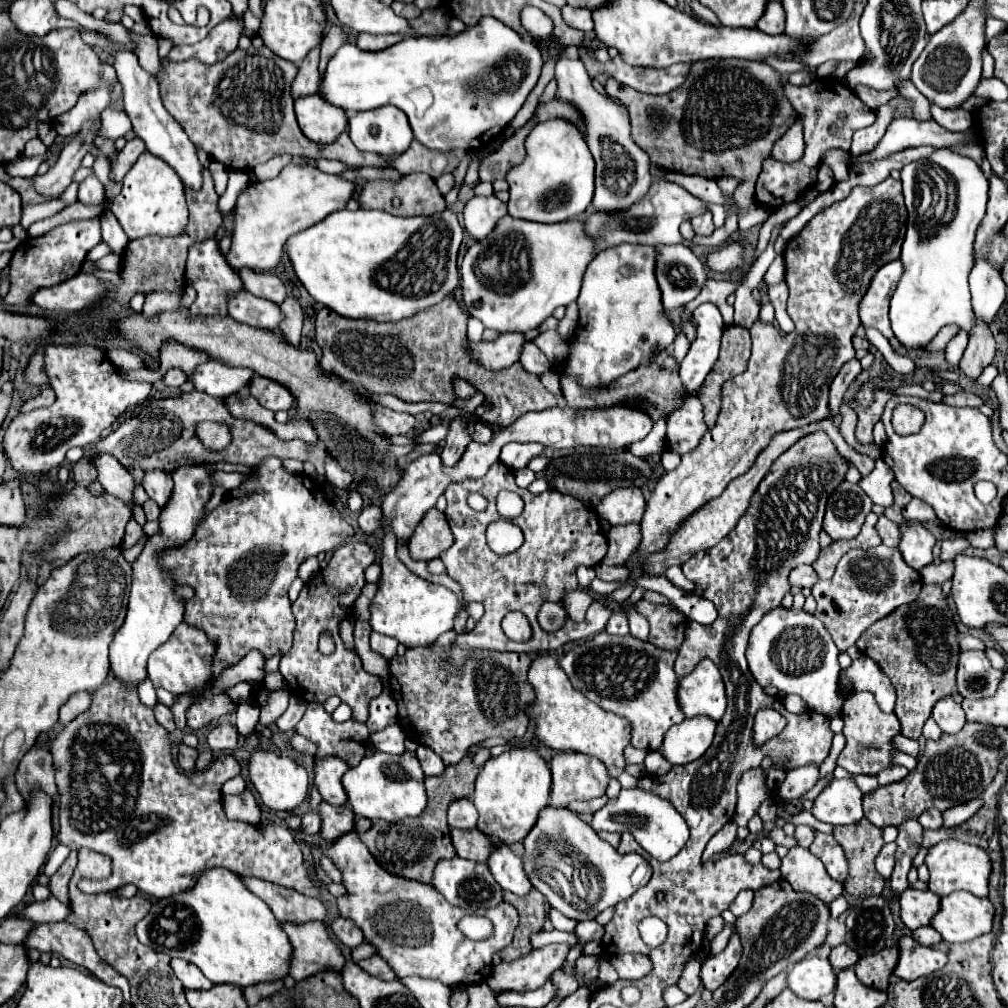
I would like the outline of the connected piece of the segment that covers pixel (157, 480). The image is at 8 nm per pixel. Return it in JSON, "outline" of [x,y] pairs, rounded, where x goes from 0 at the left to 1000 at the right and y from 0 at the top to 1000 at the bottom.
{"outline":[[[145,467],[141,483],[145,485],[147,493],[153,495],[159,501],[159,505],[163,505],[165,499],[169,497],[169,493],[171,493],[173,477],[171,477],[169,469],[163,469],[163,467]]]}

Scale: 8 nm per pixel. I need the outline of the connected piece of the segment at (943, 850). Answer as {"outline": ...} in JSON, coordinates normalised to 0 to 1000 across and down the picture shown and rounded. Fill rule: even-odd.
{"outline":[[[948,832],[942,834],[933,834],[931,838],[921,842],[921,848],[917,852],[921,864],[923,864],[923,884],[927,884],[929,888],[937,890],[942,888],[946,884],[962,884],[970,890],[978,890],[980,888],[980,870],[982,870],[982,850],[978,848],[976,842],[962,838],[962,836],[954,836]]]}

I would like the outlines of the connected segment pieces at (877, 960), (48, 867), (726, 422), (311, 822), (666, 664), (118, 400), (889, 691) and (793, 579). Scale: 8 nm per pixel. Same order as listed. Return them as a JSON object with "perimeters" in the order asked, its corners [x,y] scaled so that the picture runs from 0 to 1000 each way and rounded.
{"perimeters":[[[[889,939],[885,941],[875,941],[873,945],[867,945],[863,949],[855,949],[849,957],[847,957],[847,963],[849,963],[849,969],[865,979],[865,981],[871,981],[871,983],[879,983],[881,979],[881,971],[885,967],[885,961],[891,953],[891,947],[889,947]]],[[[58,837],[56,841],[49,847],[49,850],[44,857],[44,867],[46,866],[52,867],[55,866],[61,857],[63,855],[65,850],[67,850],[69,846],[69,842],[64,838]]],[[[881,176],[867,186],[847,186],[839,197],[825,201],[815,211],[808,213],[792,231],[792,235],[788,235],[788,239],[780,243],[780,281],[784,285],[782,313],[790,320],[790,326],[778,332],[776,336],[772,324],[757,320],[753,315],[744,324],[746,354],[742,358],[742,366],[716,382],[716,406],[710,424],[702,426],[692,443],[677,451],[677,459],[669,467],[663,467],[647,487],[647,493],[641,501],[641,509],[635,519],[635,545],[639,549],[657,545],[663,537],[665,527],[669,527],[679,517],[679,513],[694,505],[704,495],[712,493],[726,475],[740,469],[750,457],[752,449],[764,439],[770,430],[800,424],[808,418],[815,418],[825,412],[821,404],[821,386],[825,376],[831,372],[831,366],[839,358],[847,356],[845,334],[853,324],[851,299],[855,297],[855,291],[859,291],[863,275],[875,263],[893,255],[893,245],[899,231],[897,221],[899,203],[895,195],[895,180]]],[[[308,805],[300,811],[300,820],[298,820],[300,826],[304,828],[313,828],[317,824],[317,811],[313,805]]],[[[597,626],[560,648],[554,654],[554,660],[560,664],[569,684],[577,686],[597,703],[607,705],[627,717],[625,737],[629,741],[651,745],[655,743],[661,725],[679,715],[671,693],[673,672],[667,664],[669,654],[671,646],[661,648],[643,636],[633,636],[625,630],[611,632]]],[[[91,342],[48,344],[44,348],[44,368],[50,382],[54,382],[54,402],[16,412],[2,438],[8,459],[22,473],[50,469],[54,463],[60,463],[69,443],[95,439],[103,426],[111,424],[129,402],[143,398],[149,390],[149,380],[121,376],[103,350]]],[[[853,648],[851,654],[847,654],[845,660],[833,668],[833,674],[841,676],[843,688],[864,686],[877,707],[887,705],[887,695],[889,695],[887,682],[883,680],[881,670],[873,664],[873,660],[865,652]]],[[[794,561],[794,563],[790,563],[790,564],[784,568],[782,576],[784,576],[784,580],[806,584],[808,578],[812,576],[812,572],[810,572],[810,568],[808,568],[808,564],[806,564],[804,561]]]]}

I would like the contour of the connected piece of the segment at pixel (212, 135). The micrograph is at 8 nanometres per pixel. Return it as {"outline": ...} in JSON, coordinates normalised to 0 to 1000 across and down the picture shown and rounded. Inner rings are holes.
{"outline":[[[266,47],[246,51],[234,49],[222,61],[212,64],[200,64],[198,61],[181,61],[169,64],[161,59],[163,70],[157,74],[161,86],[161,100],[173,118],[183,126],[185,134],[206,150],[212,160],[218,160],[226,168],[248,170],[256,162],[264,162],[274,154],[302,154],[308,158],[335,158],[345,164],[383,166],[381,156],[355,150],[341,130],[331,142],[317,144],[302,136],[292,114],[290,80],[296,66],[278,59]]]}

